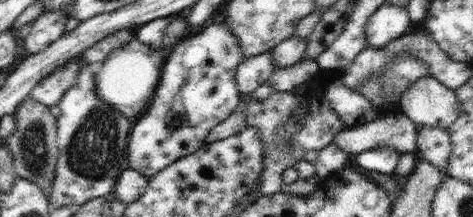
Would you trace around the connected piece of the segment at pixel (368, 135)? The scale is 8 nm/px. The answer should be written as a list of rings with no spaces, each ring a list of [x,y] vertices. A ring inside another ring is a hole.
[[[394,110],[366,124],[344,128],[333,141],[348,153],[359,154],[384,145],[403,155],[417,151],[418,131],[419,125],[399,110]]]

